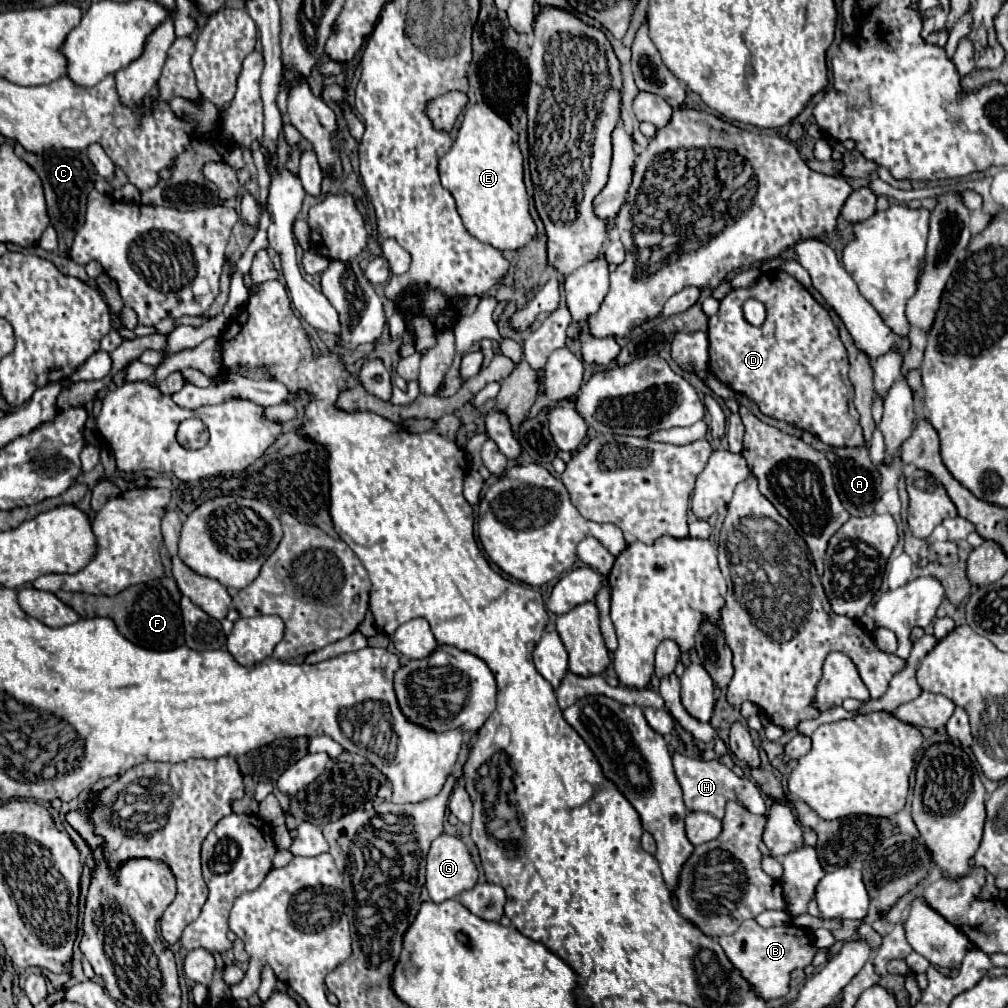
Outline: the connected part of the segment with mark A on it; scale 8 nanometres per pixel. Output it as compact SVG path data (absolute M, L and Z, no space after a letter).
M815 438L811 442L811 446L815 450L819 450L819 452L823 452L825 458L835 468L833 480L835 480L835 488L837 488L839 500L841 500L841 504L845 504L845 510L849 510L853 516L871 514L873 506L881 498L883 490L881 490L881 474L879 474L877 466L871 462L867 446L861 446L861 448L831 448L831 446L821 444L819 438Z

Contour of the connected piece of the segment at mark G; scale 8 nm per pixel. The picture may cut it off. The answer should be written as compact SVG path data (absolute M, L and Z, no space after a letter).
M441 834L439 838L433 840L431 850L427 854L427 892L431 896L431 900L435 904L441 904L449 898L459 896L465 890L471 890L477 884L477 868L471 860L471 854L465 846L463 840L459 840L457 836L449 836L449 834Z

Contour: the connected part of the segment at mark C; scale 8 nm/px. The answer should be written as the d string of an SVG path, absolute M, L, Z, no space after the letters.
M15 144L13 148L15 148L15 154L19 158L23 158L39 174L39 178L43 182L43 188L45 188L45 198L47 198L51 226L59 234L57 254L59 256L69 256L71 240L73 240L75 232L83 226L87 194L93 188L95 176L97 176L91 160L87 158L85 152L77 152L77 150L55 150L55 148L49 148L49 150L41 152L41 154L31 154L19 144Z

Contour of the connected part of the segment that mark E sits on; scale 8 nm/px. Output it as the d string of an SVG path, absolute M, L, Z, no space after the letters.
M475 104L475 106L467 108L459 134L457 134L451 150L439 158L437 170L439 170L443 188L449 190L449 194L455 198L457 212L467 228L467 232L473 238L477 238L479 242L485 242L497 250L517 250L535 238L537 228L529 214L529 198L527 198L527 190L523 184L523 156L517 146L517 132L509 126L509 122L505 118L491 112L491 108L487 108L487 104Z

